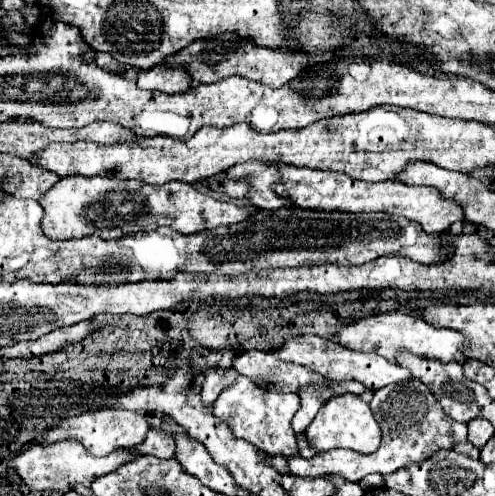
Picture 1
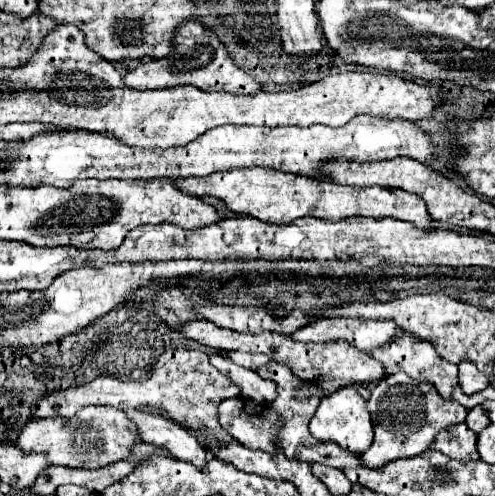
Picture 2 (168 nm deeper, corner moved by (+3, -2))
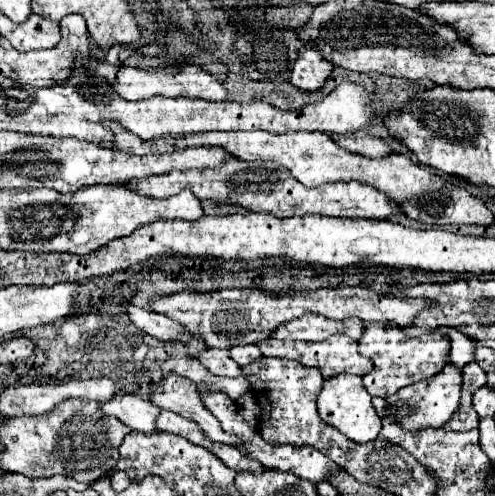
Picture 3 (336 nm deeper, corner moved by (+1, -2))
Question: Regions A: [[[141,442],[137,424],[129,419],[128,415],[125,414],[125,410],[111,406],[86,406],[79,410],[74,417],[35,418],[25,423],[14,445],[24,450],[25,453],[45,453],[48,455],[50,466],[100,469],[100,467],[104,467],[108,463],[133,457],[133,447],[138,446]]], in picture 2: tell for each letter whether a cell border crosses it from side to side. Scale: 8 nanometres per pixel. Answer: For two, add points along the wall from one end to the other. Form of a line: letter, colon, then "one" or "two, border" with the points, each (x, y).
A: one

